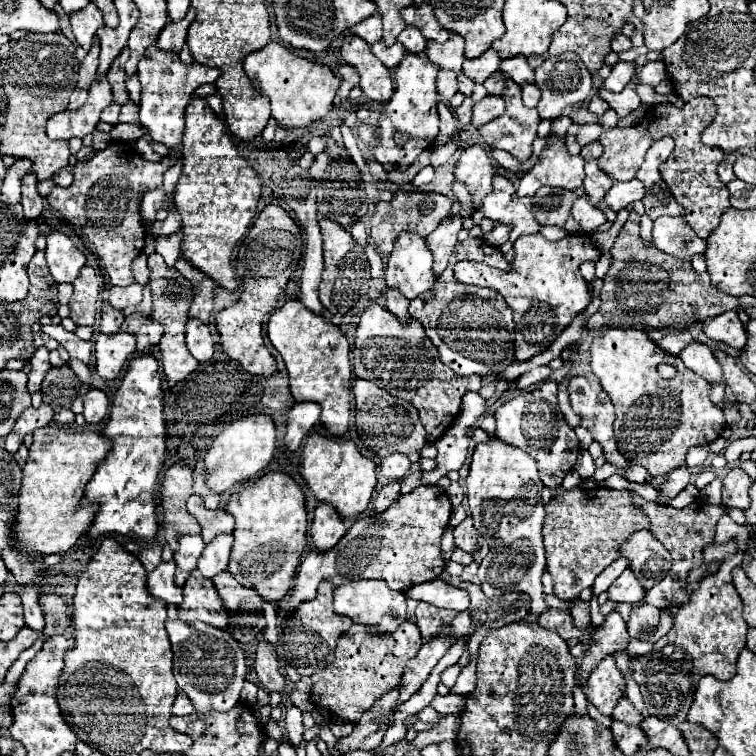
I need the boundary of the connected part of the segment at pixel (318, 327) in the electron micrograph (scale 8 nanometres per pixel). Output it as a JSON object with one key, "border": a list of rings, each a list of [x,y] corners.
{"border":[[[288,300],[270,316],[268,338],[286,364],[294,400],[320,404],[322,426],[332,436],[344,436],[350,423],[352,362],[348,340],[340,334],[340,328],[310,314],[298,300]]]}

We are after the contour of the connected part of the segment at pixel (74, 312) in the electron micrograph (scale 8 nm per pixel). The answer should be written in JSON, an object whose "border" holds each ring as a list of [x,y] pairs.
{"border":[[[84,266],[74,280],[74,294],[70,300],[70,318],[76,324],[92,326],[96,322],[96,302],[100,298],[100,278],[94,268]]]}

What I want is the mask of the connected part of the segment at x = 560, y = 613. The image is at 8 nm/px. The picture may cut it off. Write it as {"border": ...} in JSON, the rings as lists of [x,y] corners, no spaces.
{"border":[[[550,608],[546,612],[542,612],[542,616],[538,618],[542,622],[542,626],[548,626],[548,630],[554,630],[558,634],[562,634],[562,638],[582,638],[584,634],[588,634],[586,630],[578,630],[572,622],[572,616],[568,610],[560,610],[560,608]]]}

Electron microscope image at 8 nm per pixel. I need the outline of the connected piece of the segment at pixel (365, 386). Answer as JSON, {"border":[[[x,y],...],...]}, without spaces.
{"border":[[[354,380],[352,390],[356,396],[356,430],[362,444],[378,458],[386,458],[394,452],[400,452],[406,454],[411,463],[418,462],[418,454],[426,444],[426,431],[418,418],[418,410],[406,400],[396,398],[390,392],[378,388],[370,380]]]}

